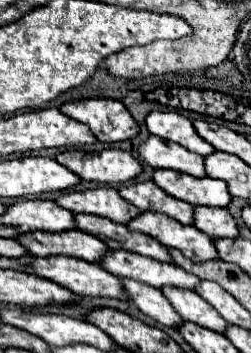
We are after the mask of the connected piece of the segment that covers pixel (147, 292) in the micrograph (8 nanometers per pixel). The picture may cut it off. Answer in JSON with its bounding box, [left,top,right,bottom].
[121,279,181,327]

